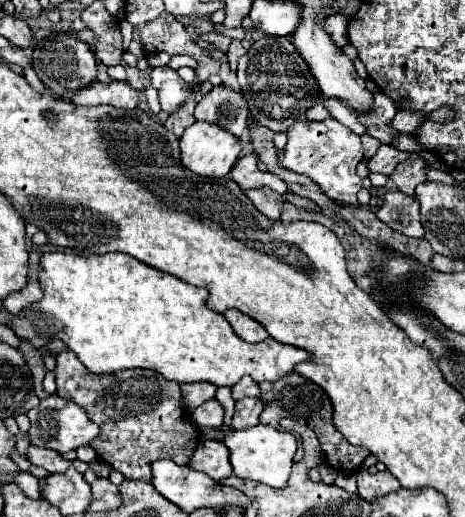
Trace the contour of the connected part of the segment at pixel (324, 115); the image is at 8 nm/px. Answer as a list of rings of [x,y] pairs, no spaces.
[[[317,102],[317,104],[313,104],[313,108],[309,108],[307,110],[307,120],[327,120],[327,118],[331,118],[331,114],[327,112],[327,108],[321,104],[321,102]]]

